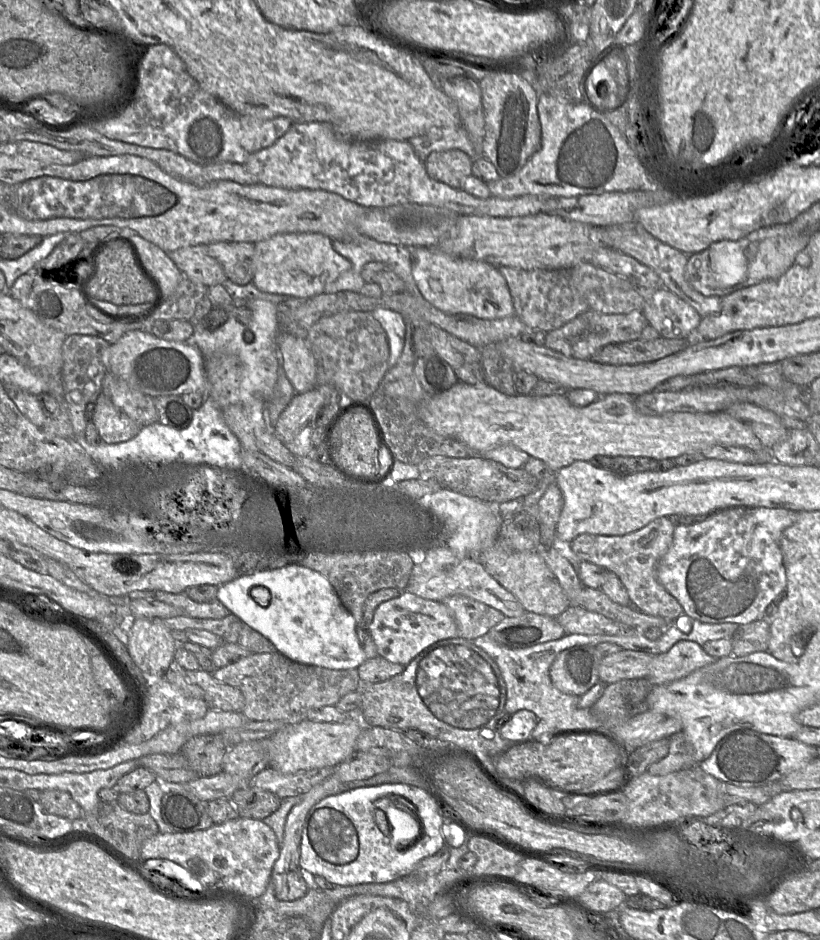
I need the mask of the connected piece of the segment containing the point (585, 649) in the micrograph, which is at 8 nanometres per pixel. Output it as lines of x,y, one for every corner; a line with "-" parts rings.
575,646
560,652
550,668
552,684
561,692
581,696
599,681
599,664
603,657
598,656
594,646

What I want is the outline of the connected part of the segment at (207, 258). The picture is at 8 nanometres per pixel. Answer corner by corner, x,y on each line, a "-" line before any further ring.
206,245
183,247
166,253
184,277
194,282
211,287
227,280
222,266
208,254

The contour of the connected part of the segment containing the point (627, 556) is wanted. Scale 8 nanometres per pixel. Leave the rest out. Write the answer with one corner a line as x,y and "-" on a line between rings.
660,517
643,528
623,536
581,534
570,543
572,551
580,560
616,574
629,594
631,605
637,610
666,620
676,620
683,615
683,608
657,578
659,561
672,545
674,530
673,518

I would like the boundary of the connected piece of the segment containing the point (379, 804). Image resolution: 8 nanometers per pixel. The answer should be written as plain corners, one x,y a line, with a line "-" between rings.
379,798
375,801
375,807
385,812
390,836
395,843
408,844
408,841
419,834
420,821
414,813
404,804
392,803
387,798

